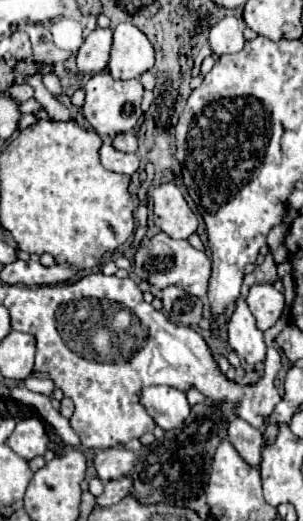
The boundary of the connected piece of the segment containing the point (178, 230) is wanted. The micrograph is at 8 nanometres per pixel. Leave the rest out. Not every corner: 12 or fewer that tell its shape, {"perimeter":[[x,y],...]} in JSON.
{"perimeter":[[173,184],[153,188],[153,222],[189,238],[197,216]]}

